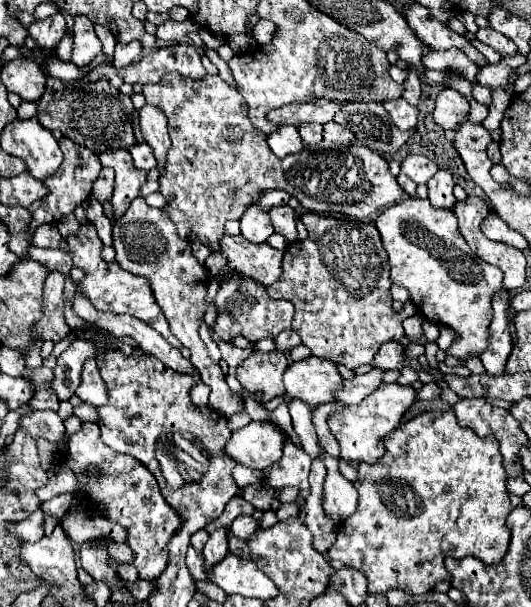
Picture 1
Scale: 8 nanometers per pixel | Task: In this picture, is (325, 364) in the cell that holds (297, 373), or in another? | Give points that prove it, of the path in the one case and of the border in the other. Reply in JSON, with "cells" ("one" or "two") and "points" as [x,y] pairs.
{"cells":"one","points":[[315,369]]}

